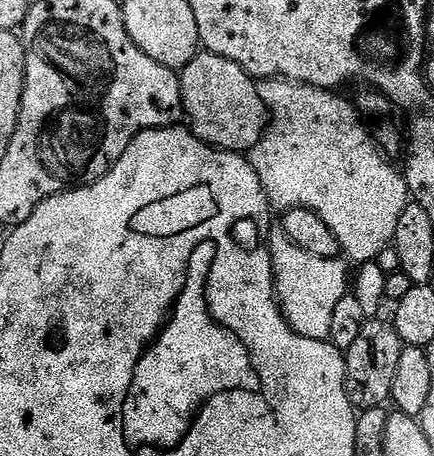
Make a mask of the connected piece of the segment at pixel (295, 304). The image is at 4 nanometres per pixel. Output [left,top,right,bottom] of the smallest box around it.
[270,225,349,341]

